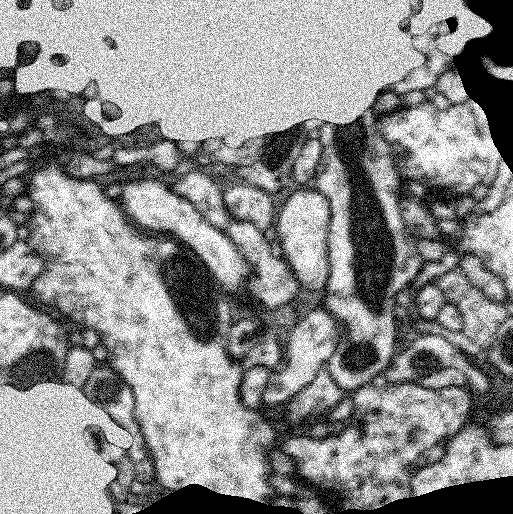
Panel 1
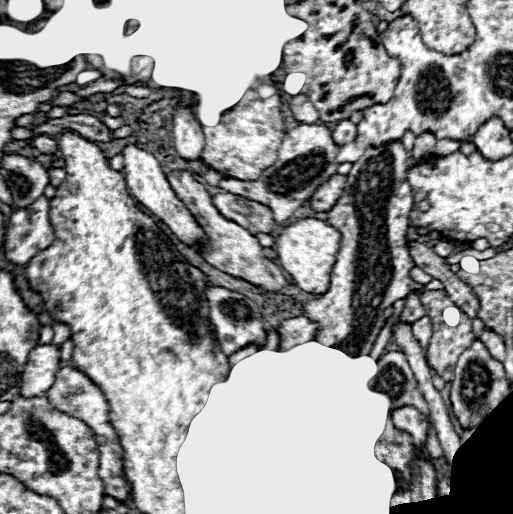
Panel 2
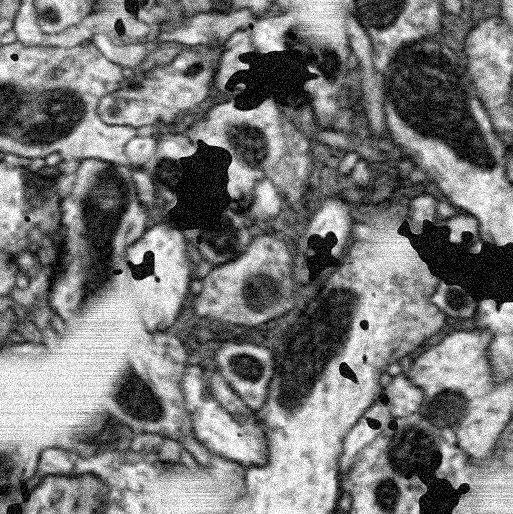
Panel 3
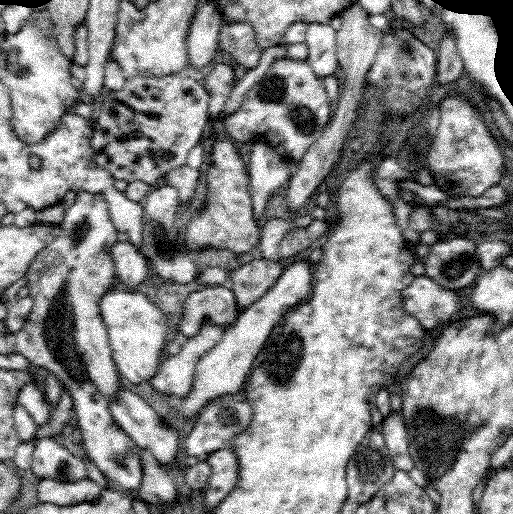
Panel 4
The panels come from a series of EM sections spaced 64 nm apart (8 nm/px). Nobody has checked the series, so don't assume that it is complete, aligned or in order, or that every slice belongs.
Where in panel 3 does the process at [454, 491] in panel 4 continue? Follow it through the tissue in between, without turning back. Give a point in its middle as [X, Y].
[459, 395]

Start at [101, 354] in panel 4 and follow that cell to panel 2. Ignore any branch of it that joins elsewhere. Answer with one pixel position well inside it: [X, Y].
[373, 272]

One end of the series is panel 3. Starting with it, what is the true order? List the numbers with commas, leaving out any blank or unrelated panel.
3, 2, 1, 4

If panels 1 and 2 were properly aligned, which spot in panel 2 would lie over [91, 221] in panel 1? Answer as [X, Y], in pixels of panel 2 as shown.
[105, 187]

